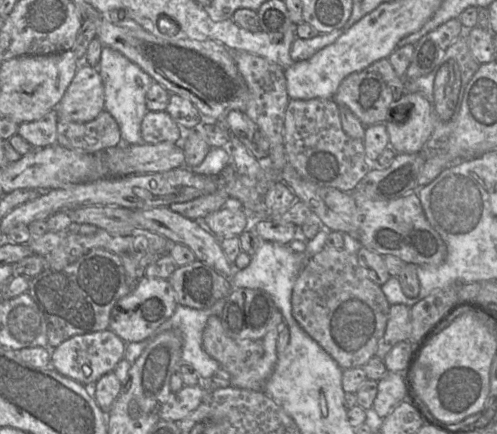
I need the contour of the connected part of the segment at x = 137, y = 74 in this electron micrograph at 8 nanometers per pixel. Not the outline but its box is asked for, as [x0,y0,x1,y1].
[98,46,154,145]

